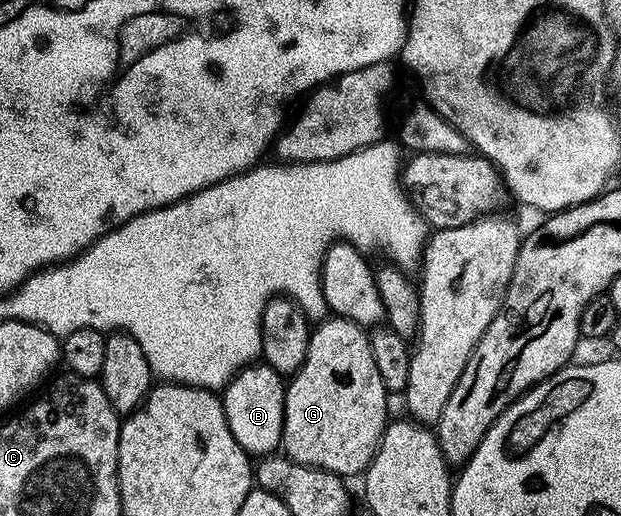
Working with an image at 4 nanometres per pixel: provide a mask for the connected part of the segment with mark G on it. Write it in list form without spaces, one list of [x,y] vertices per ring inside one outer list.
[[[325,317],[311,328],[308,336],[308,348],[306,349],[306,361],[302,361],[300,368],[296,370],[295,375],[287,380],[286,390],[284,392],[284,431],[282,440],[283,454],[294,460],[295,463],[301,463],[307,467],[317,467],[323,471],[333,471],[341,477],[348,475],[359,476],[367,471],[370,461],[380,444],[380,438],[384,436],[384,428],[390,422],[388,416],[388,399],[390,393],[382,385],[382,377],[378,374],[378,368],[374,366],[374,353],[370,353],[369,332],[363,327],[359,327],[354,321],[342,319],[339,317]]]

